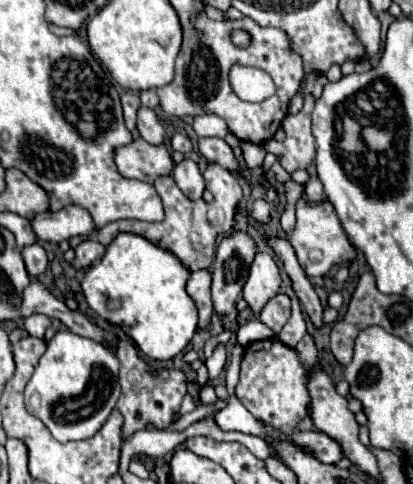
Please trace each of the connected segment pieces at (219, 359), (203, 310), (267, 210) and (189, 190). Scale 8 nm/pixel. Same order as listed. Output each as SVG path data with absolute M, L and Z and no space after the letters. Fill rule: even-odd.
M217 344L215 350L213 350L213 356L205 360L205 364L209 368L209 378L211 380L215 380L221 374L221 370L225 368L225 358L227 358L225 356L225 344Z
M197 270L191 272L191 278L187 280L187 292L193 298L193 302L199 308L199 328L205 330L211 322L213 314L213 300L211 300L211 274L209 270Z
M257 200L251 208L251 216L259 224L267 224L271 220L271 204L265 200Z
M185 158L181 164L175 164L173 178L175 178L177 186L181 188L181 192L189 200L199 200L203 196L205 180L203 180L203 174L199 172L199 168L197 168L197 164L193 160Z

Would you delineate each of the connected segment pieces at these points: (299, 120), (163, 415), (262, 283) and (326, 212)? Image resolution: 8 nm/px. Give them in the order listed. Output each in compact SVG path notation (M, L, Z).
M307 94L301 112L287 114L287 118L283 120L287 138L283 142L269 140L263 144L265 150L279 156L279 162L287 172L293 172L299 166L309 166L315 160L315 138L311 134L313 104L315 98Z
M119 340L115 356L121 362L121 372L119 372L119 384L121 384L121 398L117 402L117 408L121 410L121 414L125 416L125 426L123 426L123 438L131 436L133 432L145 428L147 422L155 424L159 430L167 428L173 418L177 408L181 406L183 396L187 394L187 382L185 382L185 374L181 370L163 370L157 376L151 376L147 372L149 364L139 356L137 348L127 342L127 340Z
M257 254L251 264L249 278L243 286L243 298L247 300L251 312L259 314L263 306L279 292L279 286L281 286L281 276L273 256Z
M299 198L295 228L291 230L291 234L287 234L287 240L293 246L297 260L309 278L325 276L333 266L343 264L343 262L351 262L357 254L355 246L351 244L345 230L341 228L341 222L335 214L335 208L327 200L319 202L319 204L309 204L305 198Z

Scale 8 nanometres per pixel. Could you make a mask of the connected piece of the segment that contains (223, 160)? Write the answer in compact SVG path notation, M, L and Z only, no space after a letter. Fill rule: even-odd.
M199 138L199 154L205 156L209 162L217 162L231 172L237 168L233 150L221 138Z

